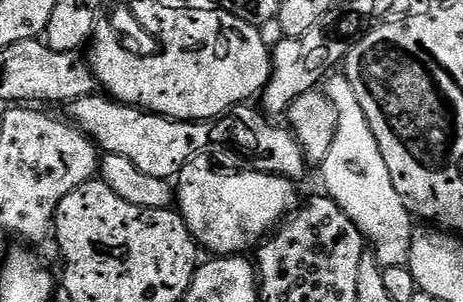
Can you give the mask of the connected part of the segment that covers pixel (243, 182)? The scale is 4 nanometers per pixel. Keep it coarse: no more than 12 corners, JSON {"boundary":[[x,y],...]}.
{"boundary":[[207,154],[177,210],[208,255],[239,256],[296,209],[296,183]]}

